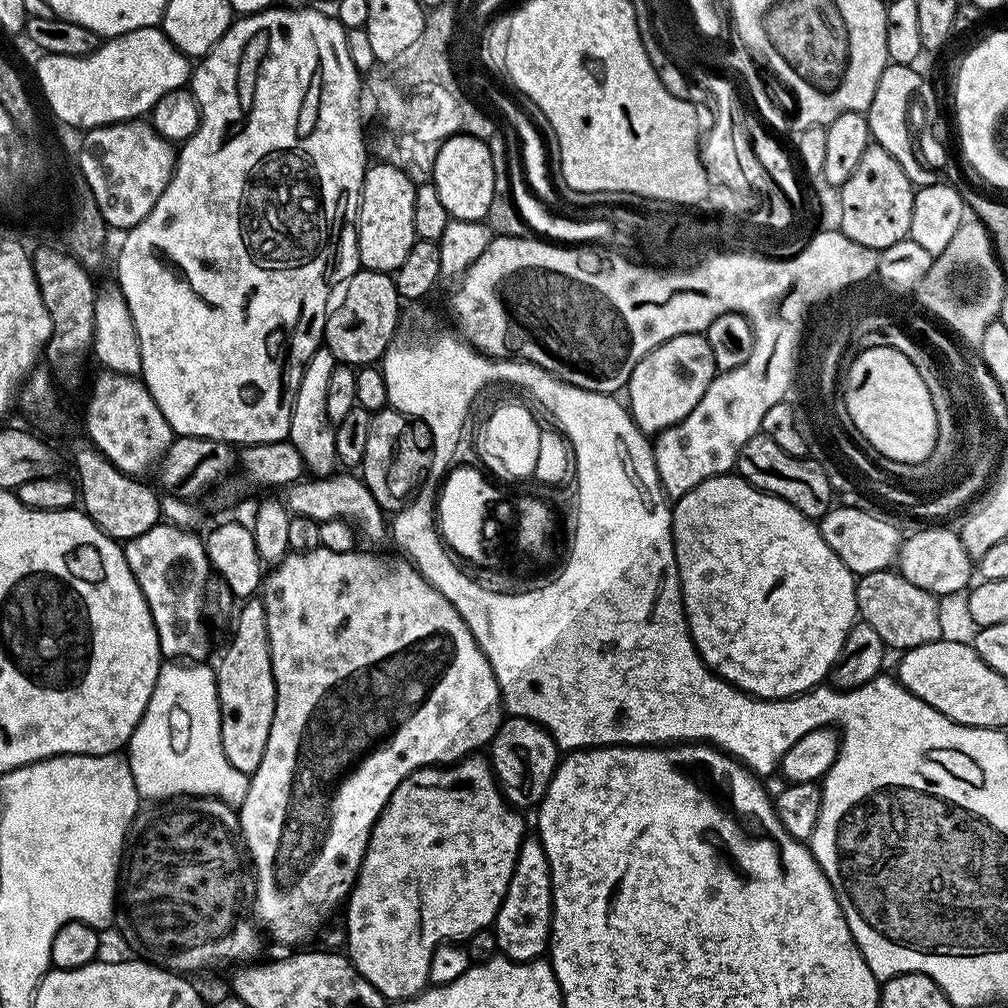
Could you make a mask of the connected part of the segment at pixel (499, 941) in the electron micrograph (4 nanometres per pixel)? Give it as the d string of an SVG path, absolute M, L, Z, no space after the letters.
M528 838L520 845L516 869L508 883L504 901L496 911L494 933L497 949L517 962L541 959L549 951L552 930L552 871L539 839Z

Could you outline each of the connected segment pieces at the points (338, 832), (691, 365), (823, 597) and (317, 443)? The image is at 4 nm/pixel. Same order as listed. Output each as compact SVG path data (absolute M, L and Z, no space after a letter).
M322 547L312 549L309 552L289 551L288 555L269 571L272 573L269 576L267 573L262 580L262 599L266 610L266 630L270 638L270 662L272 663L274 682L276 683L276 705L274 706L274 722L270 722L270 738L266 738L266 754L262 754L262 762L258 765L258 770L253 772L249 779L248 792L238 805L238 815L240 818L240 833L244 835L244 846L247 855L250 857L251 867L254 869L254 908L256 904L257 916L255 916L255 919L258 921L259 927L263 931L265 928L280 944L307 945L304 943L335 914L336 907L339 904L341 907L342 902L347 901L348 893L351 892L356 884L357 876L360 875L360 863L364 861L364 851L368 848L368 837L371 836L372 828L376 825L376 819L382 814L382 810L387 806L388 800L394 794L396 787L409 774L417 772L419 768L447 766L463 760L466 756L479 753L483 744L484 747L491 745L497 730L500 729L500 721L505 719L506 716L504 701L500 698L500 687L494 678L494 670L490 666L486 654L478 646L474 634L470 634L470 630L466 626L466 622L458 614L458 610L454 610L454 606L450 606L450 602L446 602L446 598L442 598L442 594L438 594L438 590L434 590L434 586L430 586L430 582L426 582L426 578L422 578L422 574L415 568L411 560L399 558L400 560L388 561L383 560L380 556L371 556L368 552L360 551L339 552L338 550L326 550Z
M699 332L675 336L657 348L651 348L638 366L634 366L626 385L626 407L632 414L632 421L645 434L655 434L674 426L698 406L717 372L707 338Z
M739 474L715 476L690 490L690 494L671 505L672 509L672 549L676 552L676 565L680 575L680 596L684 599L684 616L688 620L688 634L692 637L696 653L709 668L726 682L730 682L741 692L757 696L760 700L785 700L788 696L798 696L811 688L823 685L826 677L836 664L838 654L850 634L852 625L857 623L856 582L857 577L847 568L838 554L826 544L820 533L820 525L815 519L799 512L790 502L772 496L762 489L756 489Z
M316 348L303 370L291 412L289 440L301 454L305 469L316 478L333 475L337 467L333 425L326 414L327 383L330 382L331 371L336 368L337 363L328 348Z

